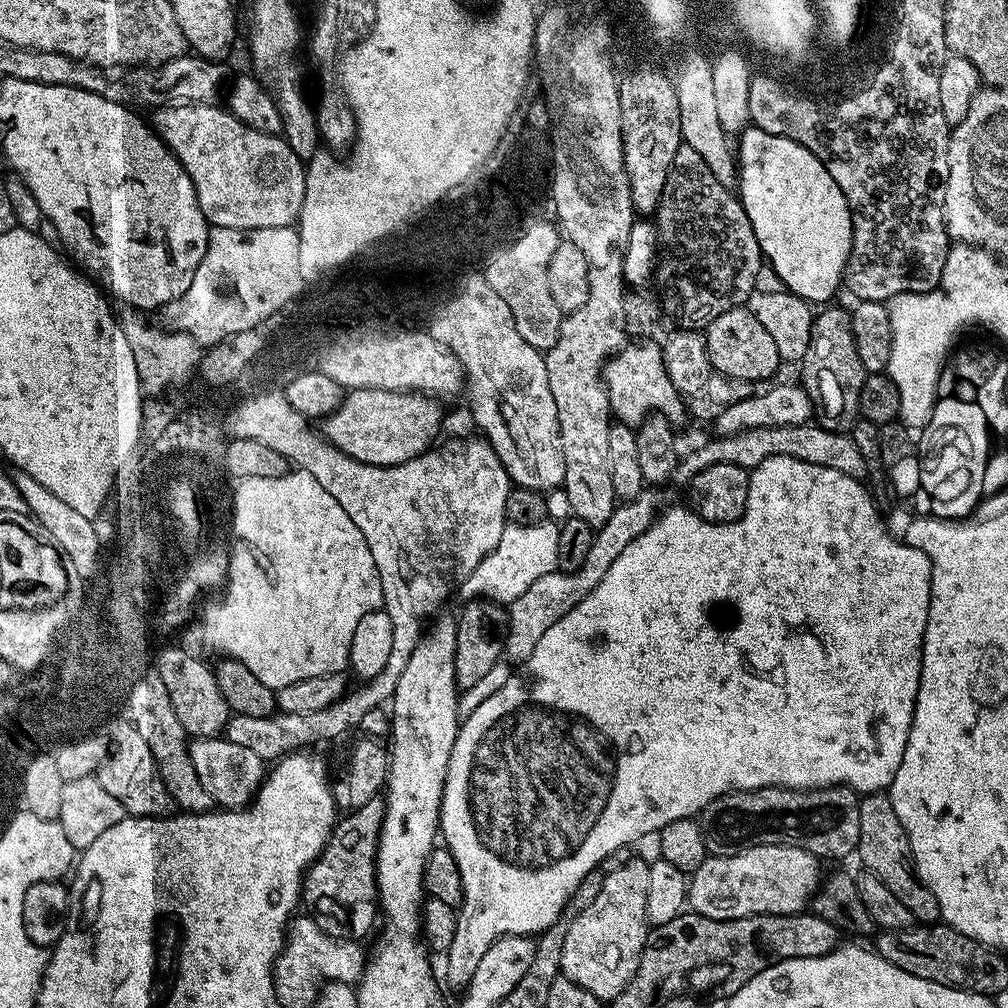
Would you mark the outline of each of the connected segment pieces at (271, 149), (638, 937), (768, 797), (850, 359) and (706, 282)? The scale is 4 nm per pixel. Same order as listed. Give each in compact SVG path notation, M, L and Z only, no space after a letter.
M213 103L165 105L157 109L153 116L152 124L157 135L176 155L186 174L190 174L198 206L212 228L254 230L258 227L293 227L299 221L306 196L306 164L298 158L298 154L294 154L283 135L271 136L248 128L225 107Z
M633 858L630 862L626 862L626 866L622 866L622 870L614 870L612 873L605 875L604 881L602 882L602 891L598 893L598 898L594 902L590 902L589 904L583 905L579 909L580 916L572 916L570 920L570 930L566 934L566 942L564 943L564 963L562 965L562 975L565 976L570 982L574 982L580 987L582 990L586 990L590 994L594 994L594 998L598 998L599 1000L604 1000L607 998L609 1001L613 1000L614 998L618 998L618 994L622 994L622 990L626 990L626 986L628 985L628 980L630 978L634 978L634 974L638 970L637 962L642 958L642 954L644 953L644 942L648 939L648 934L650 931L649 925L646 923L644 918L644 899L646 898L646 889L650 886L650 870L648 869L649 861L647 859L640 861L640 858Z
M755 788L745 792L728 792L704 807L699 813L698 823L702 830L705 849L714 856L733 856L750 846L763 844L785 844L798 846L810 854L819 856L821 861L840 860L853 855L858 846L860 825L860 796L853 788Z
M847 307L827 308L820 310L825 312L815 313L809 349L798 364L798 380L812 399L812 407L818 413L819 427L827 432L848 434L860 416L860 395L866 373L862 358L858 358L858 350L854 346L851 311Z
M682 143L674 155L660 204L654 213L654 223L658 245L654 276L657 281L660 279L660 288L664 291L662 308L667 315L669 312L677 320L681 329L707 329L708 324L718 318L718 314L726 314L726 310L749 303L750 297L756 292L758 274L762 271L758 238L750 218L746 218L746 210L740 205L737 193L714 178L702 154L698 154L698 150L689 144Z

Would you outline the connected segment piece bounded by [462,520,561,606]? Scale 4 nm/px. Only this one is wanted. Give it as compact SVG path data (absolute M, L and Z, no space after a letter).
M547 520L534 526L518 526L517 524L505 523L502 530L502 538L498 538L498 546L478 565L473 572L464 579L462 591L468 598L483 598L495 600L505 606L511 605L538 578L557 571L558 562L558 536L561 525L552 524Z

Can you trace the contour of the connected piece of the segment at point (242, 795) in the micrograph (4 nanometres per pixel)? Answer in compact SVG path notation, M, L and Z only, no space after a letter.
M223 738L193 739L188 744L188 757L194 766L194 774L198 774L198 782L202 782L202 786L206 786L206 794L210 794L210 798L224 810L240 810L251 804L252 797L256 795L256 791L266 779L266 761L258 758L258 754L254 754L254 750L238 746Z

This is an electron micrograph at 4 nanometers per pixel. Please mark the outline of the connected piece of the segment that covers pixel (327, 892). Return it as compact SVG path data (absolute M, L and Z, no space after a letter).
M383 795L370 798L370 802L366 802L366 806L358 806L351 809L347 813L349 816L341 815L336 821L336 827L333 828L332 833L329 834L327 842L324 843L324 849L320 851L320 859L313 862L307 872L304 874L304 887L302 889L302 904L316 921L324 933L335 940L355 940L357 942L363 941L363 936L375 926L376 920L378 924L378 893L376 891L376 855L378 854L378 842L380 841L380 831L382 830L382 822L384 821L384 797Z

